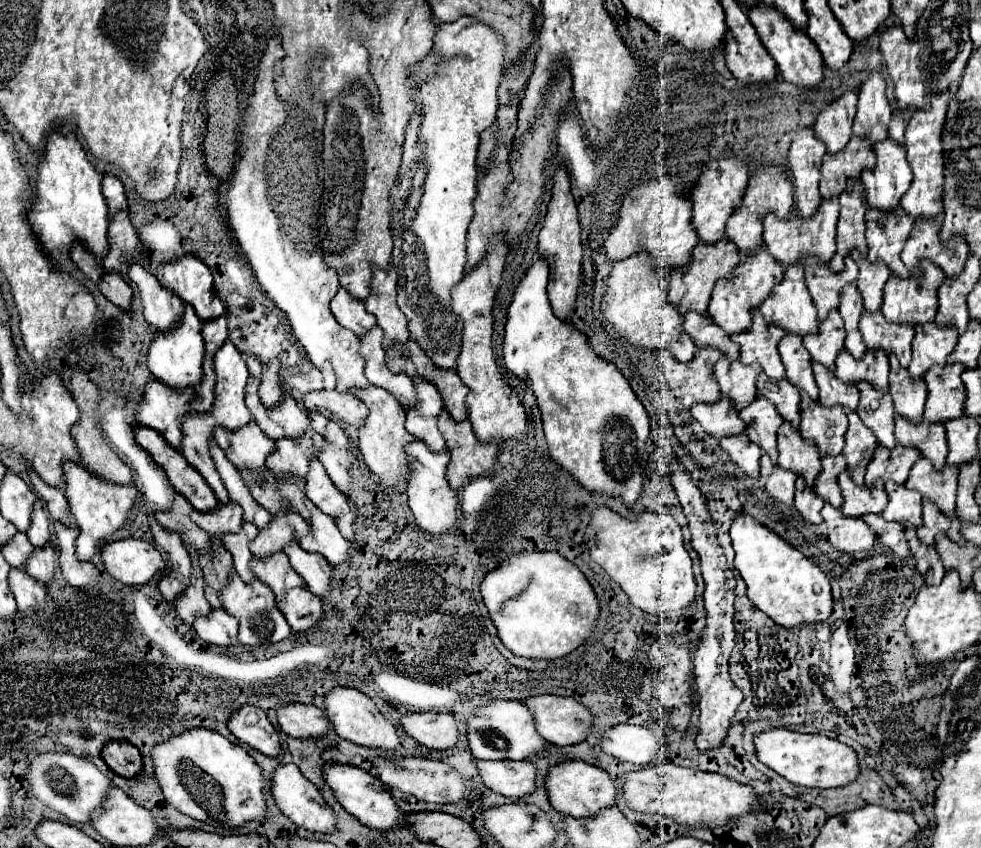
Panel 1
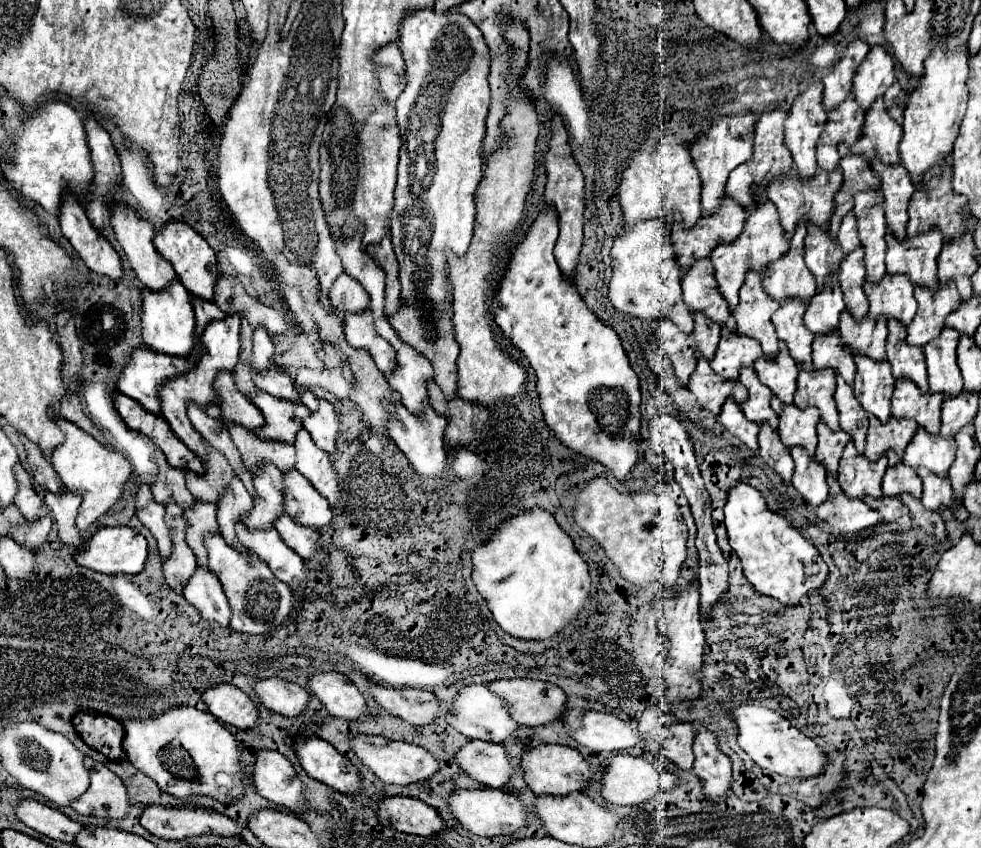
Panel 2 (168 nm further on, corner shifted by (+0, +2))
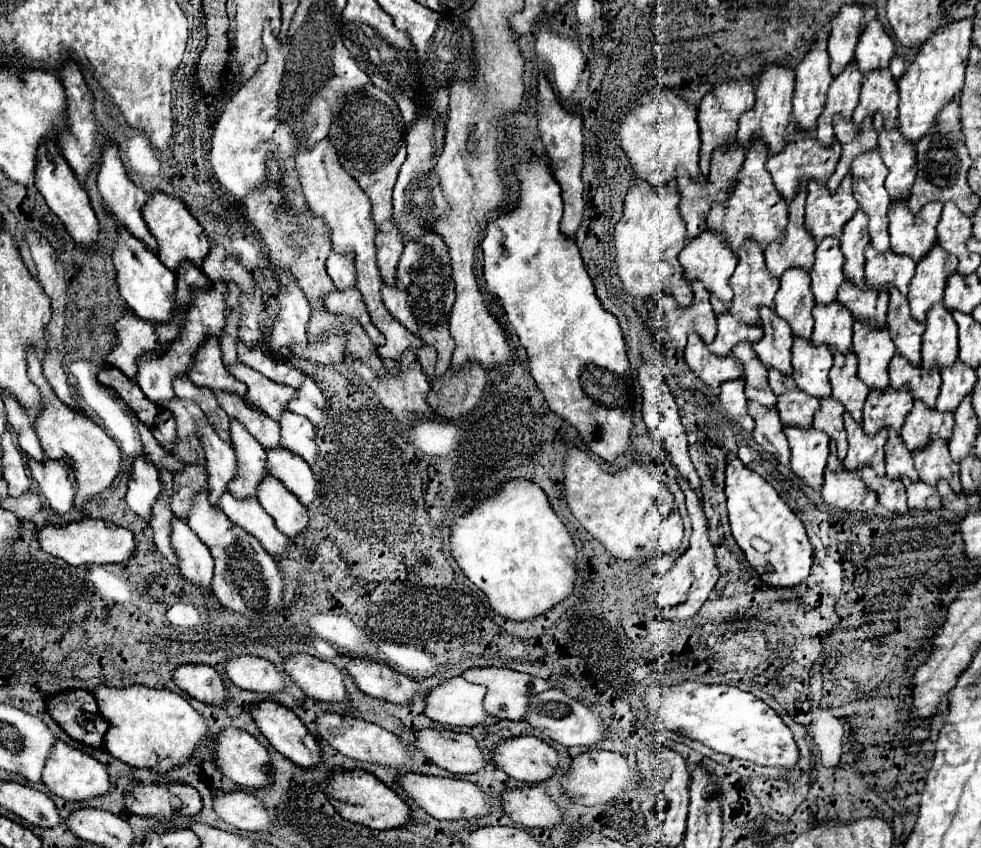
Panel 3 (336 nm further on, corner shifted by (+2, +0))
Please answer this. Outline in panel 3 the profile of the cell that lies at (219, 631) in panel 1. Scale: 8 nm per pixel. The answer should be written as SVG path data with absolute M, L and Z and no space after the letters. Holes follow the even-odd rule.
M172 517L170 541L172 541L172 549L174 549L178 563L180 563L180 573L188 581L210 589L212 575L214 575L212 573L214 559L210 555L210 549L188 527L186 519Z

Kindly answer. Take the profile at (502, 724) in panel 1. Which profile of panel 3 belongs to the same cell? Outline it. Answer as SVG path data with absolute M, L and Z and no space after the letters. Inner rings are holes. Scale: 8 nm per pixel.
M452 677L430 689L424 713L442 725L474 727L486 719L482 707L484 693L486 689L482 685L472 685L462 677Z

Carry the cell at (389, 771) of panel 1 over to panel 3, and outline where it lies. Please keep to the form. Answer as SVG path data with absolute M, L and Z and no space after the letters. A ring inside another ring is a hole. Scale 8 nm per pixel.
M330 711L316 717L316 725L318 725L318 737L324 739L334 749L338 749L340 753L344 753L346 757L360 759L360 761L372 761L372 763L380 763L380 765L388 765L396 769L406 767L410 761L410 753L404 747L404 743L394 733L382 729L380 725L374 725L374 723L368 723L356 717L348 717L348 715L330 713Z

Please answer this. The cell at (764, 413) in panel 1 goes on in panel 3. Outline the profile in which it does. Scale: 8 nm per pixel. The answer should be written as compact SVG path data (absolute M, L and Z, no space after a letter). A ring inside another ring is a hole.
M740 341L732 349L732 353L744 365L748 401L756 401L756 403L764 403L766 407L772 407L776 403L776 395L772 393L772 389L768 385L768 369L762 365L762 361L754 353L752 345L748 341Z

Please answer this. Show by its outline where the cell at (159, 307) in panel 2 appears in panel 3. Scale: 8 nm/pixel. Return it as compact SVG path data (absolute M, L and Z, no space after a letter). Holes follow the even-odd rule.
M116 225L116 245L112 249L112 263L116 271L116 283L122 299L128 307L146 321L166 323L172 319L174 311L174 291L176 291L176 273L168 271L164 263L160 263L158 255L148 251L148 247L138 241L128 229Z

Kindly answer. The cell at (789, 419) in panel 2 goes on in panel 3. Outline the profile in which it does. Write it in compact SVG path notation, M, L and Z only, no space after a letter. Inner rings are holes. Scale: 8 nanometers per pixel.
M770 369L770 387L778 397L778 411L784 425L798 425L798 427L812 427L812 417L820 409L818 397L812 397L800 391L790 375L780 373L778 369Z

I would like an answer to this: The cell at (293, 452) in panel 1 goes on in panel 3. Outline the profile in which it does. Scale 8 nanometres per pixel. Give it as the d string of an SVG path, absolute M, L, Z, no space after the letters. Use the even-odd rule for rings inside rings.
M234 363L232 367L228 365L228 371L244 381L248 385L248 393L246 393L246 401L262 411L266 411L266 415L270 415L272 419L278 421L280 411L286 409L286 403L294 397L296 389L290 385L282 385L282 383L272 383L270 379L266 379L264 375L260 375L258 371L254 371L252 367L244 365L244 363Z

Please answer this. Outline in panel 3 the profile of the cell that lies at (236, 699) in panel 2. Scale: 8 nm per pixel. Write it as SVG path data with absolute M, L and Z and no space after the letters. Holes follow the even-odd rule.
M202 663L178 665L172 671L172 681L190 697L204 703L220 705L228 697L222 675L218 675L216 669L212 669L210 665L202 665Z

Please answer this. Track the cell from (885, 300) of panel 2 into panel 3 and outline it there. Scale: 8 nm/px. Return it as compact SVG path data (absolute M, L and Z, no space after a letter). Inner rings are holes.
M872 245L866 247L866 283L870 287L888 287L894 283L902 295L908 295L908 283L914 277L916 263L908 255L894 251L876 251Z

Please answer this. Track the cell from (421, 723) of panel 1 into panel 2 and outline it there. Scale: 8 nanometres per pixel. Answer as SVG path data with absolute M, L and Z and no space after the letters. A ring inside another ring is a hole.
M382 685L372 687L374 699L380 703L382 709L392 713L394 717L404 719L414 727L432 725L434 719L440 715L438 699L422 689L388 689Z

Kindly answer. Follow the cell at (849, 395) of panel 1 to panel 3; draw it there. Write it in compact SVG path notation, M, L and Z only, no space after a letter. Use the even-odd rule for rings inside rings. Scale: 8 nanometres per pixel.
M832 301L828 305L816 303L812 309L812 317L814 317L812 343L816 345L826 343L840 351L852 349L854 317L844 305L840 305L838 301Z

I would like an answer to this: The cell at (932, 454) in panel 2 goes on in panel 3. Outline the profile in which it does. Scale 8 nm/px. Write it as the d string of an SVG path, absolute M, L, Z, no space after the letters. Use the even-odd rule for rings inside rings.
M914 399L914 407L908 413L908 417L900 429L900 435L906 443L906 447L910 451L916 451L928 443L930 435L940 435L940 437L948 439L952 435L952 427L954 427L954 417L950 411L940 413Z

